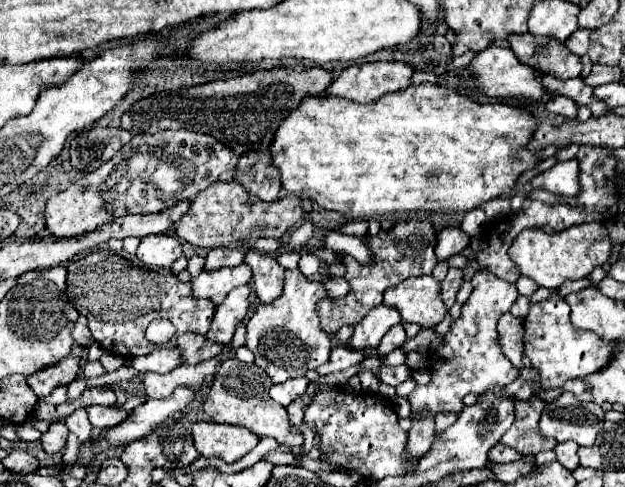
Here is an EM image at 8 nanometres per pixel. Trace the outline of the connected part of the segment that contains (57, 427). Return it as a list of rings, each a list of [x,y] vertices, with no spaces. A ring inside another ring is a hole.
[[[55,421],[51,423],[49,431],[43,433],[41,437],[41,445],[45,449],[45,453],[59,453],[67,443],[67,427],[63,421]]]

